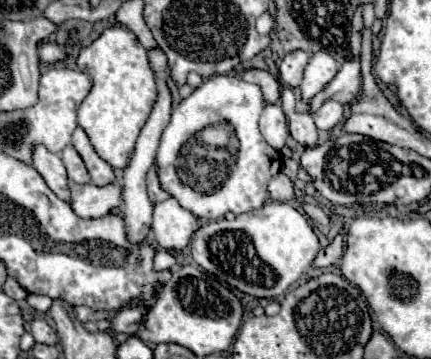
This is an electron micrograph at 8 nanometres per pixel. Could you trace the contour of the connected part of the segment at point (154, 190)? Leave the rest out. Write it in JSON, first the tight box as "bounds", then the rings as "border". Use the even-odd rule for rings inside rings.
{"bounds":[148,164,170,202],"border":[[[156,164],[148,170],[148,196],[152,202],[162,202],[166,198],[170,198],[170,194],[166,190],[162,190],[160,182],[158,182],[158,172],[156,172]]]}

